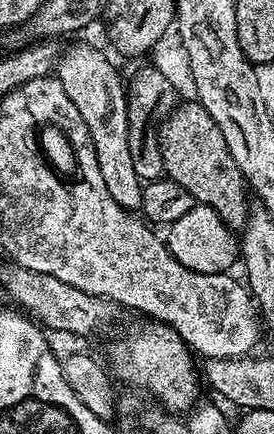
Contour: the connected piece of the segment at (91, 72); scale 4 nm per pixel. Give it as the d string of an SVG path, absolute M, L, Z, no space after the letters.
M71 46L62 51L57 63L57 77L61 88L73 100L77 112L81 112L81 120L85 120L85 128L89 128L89 136L93 140L93 148L97 152L97 164L101 168L101 177L105 179L105 188L109 188L109 196L121 204L121 208L132 212L141 207L144 183L140 182L133 168L133 156L129 152L129 124L127 120L127 91L125 78L119 75L119 70L95 46Z

